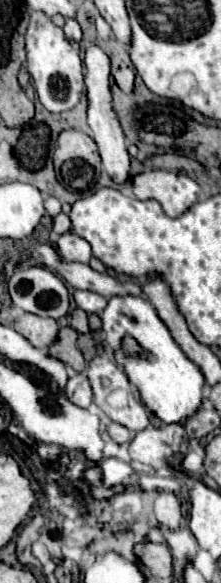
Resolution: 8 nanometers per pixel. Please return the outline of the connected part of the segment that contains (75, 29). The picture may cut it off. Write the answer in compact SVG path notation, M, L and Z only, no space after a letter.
M69 18L69 20L65 22L65 26L63 26L63 32L65 32L65 36L67 36L71 42L81 42L81 26L77 24L77 20Z

